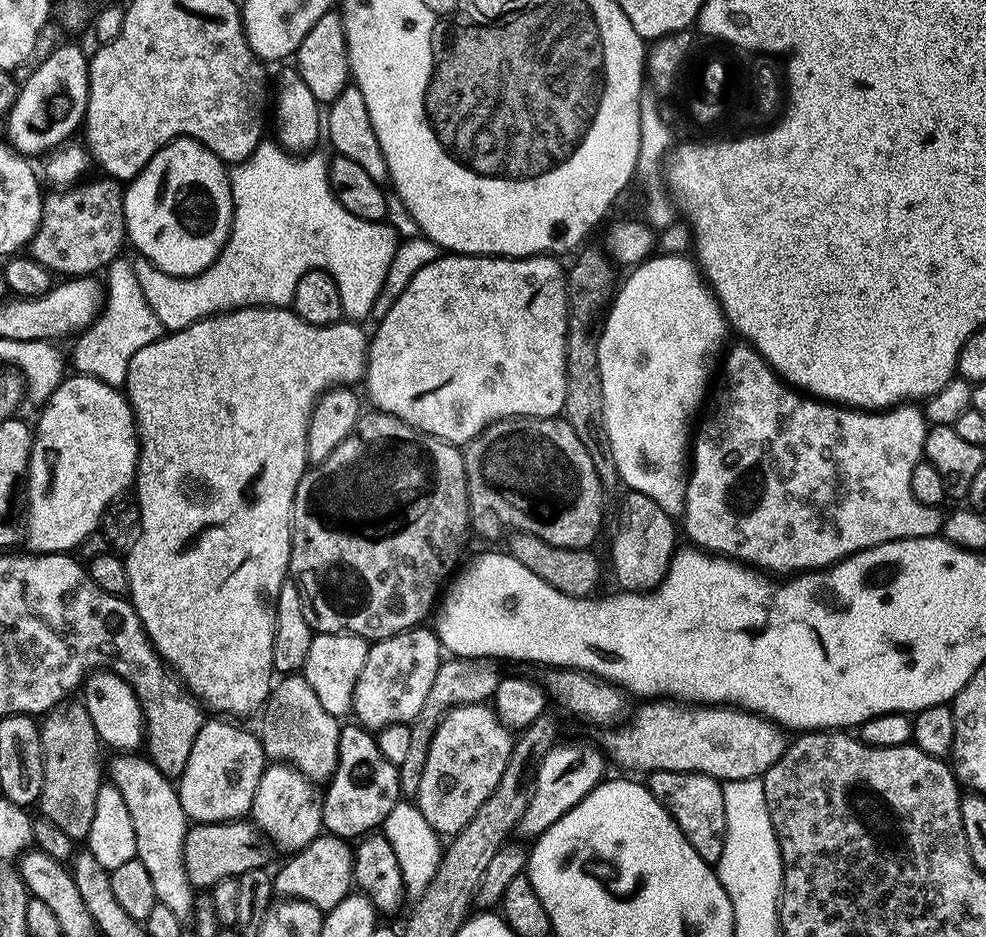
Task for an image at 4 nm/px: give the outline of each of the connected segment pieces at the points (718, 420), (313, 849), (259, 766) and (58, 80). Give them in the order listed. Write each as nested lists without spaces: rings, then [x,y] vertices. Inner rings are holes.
[[[736,342],[736,345],[727,349],[726,355],[722,360],[722,371],[718,376],[718,384],[720,380],[720,389],[716,392],[716,401],[712,404],[712,413],[701,419],[698,424],[698,431],[694,436],[694,451],[690,456],[690,475],[688,476],[688,488],[684,491],[684,507],[682,509],[682,517],[684,516],[684,524],[682,520],[682,532],[689,536],[691,543],[695,547],[713,554],[723,554],[730,560],[739,560],[742,564],[747,564],[757,570],[763,570],[768,574],[777,574],[776,572],[788,572],[784,574],[803,574],[813,570],[827,570],[833,564],[838,564],[845,560],[847,556],[852,556],[856,552],[861,552],[867,548],[873,548],[879,544],[890,544],[893,540],[913,540],[914,538],[922,538],[926,532],[924,528],[907,528],[904,524],[936,524],[943,525],[945,513],[940,508],[931,508],[925,504],[919,504],[914,498],[914,490],[910,490],[910,474],[914,474],[914,466],[921,463],[924,455],[924,443],[926,442],[926,434],[930,427],[929,421],[924,421],[924,416],[919,412],[917,405],[912,402],[897,404],[894,408],[885,408],[883,410],[865,410],[863,408],[845,408],[838,404],[830,404],[823,400],[815,399],[795,388],[791,384],[784,383],[780,376],[771,366],[758,355],[755,348],[747,342]]]
[[[322,834],[311,841],[304,849],[291,855],[289,860],[273,875],[273,891],[284,898],[310,902],[323,912],[332,909],[344,896],[351,893],[352,886],[348,873],[353,871],[351,847],[337,836]]]
[[[208,718],[190,746],[186,770],[178,777],[182,810],[189,821],[223,824],[225,820],[247,817],[252,810],[254,790],[266,767],[264,748],[255,731],[246,732],[228,718]]]
[[[64,44],[56,48],[32,73],[25,84],[19,85],[16,101],[6,117],[7,143],[21,156],[43,157],[73,139],[81,131],[88,109],[89,57],[76,44]]]

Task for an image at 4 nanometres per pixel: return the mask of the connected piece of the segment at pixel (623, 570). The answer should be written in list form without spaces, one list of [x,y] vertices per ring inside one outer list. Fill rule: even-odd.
[[[631,490],[623,494],[624,501],[616,512],[616,529],[612,532],[612,572],[623,591],[647,594],[664,581],[672,557],[678,551],[678,524],[654,498]]]

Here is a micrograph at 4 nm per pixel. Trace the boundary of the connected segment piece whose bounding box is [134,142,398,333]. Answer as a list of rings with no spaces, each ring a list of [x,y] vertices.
[[[262,142],[247,160],[231,169],[232,230],[224,248],[216,255],[216,261],[206,271],[196,276],[171,276],[145,259],[139,261],[140,265],[135,265],[138,286],[164,330],[181,332],[199,320],[238,308],[283,308],[291,305],[298,278],[311,268],[320,268],[332,275],[338,294],[342,294],[344,316],[352,322],[361,319],[360,308],[368,310],[384,288],[398,239],[388,222],[363,220],[350,214],[350,210],[338,202],[328,180],[328,161],[327,155],[319,156],[316,150],[293,154],[284,151],[279,143]]]

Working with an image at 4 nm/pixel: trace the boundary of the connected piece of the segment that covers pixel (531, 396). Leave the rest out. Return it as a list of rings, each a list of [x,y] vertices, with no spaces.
[[[444,254],[439,259],[422,266],[409,285],[398,295],[390,312],[375,325],[368,346],[368,367],[362,377],[362,385],[368,391],[372,404],[405,420],[409,429],[424,432],[437,441],[449,440],[452,444],[467,445],[476,439],[489,424],[498,420],[510,420],[513,416],[555,416],[564,410],[567,376],[567,322],[568,296],[566,268],[560,265],[555,255],[543,256],[470,256],[467,254]]]

